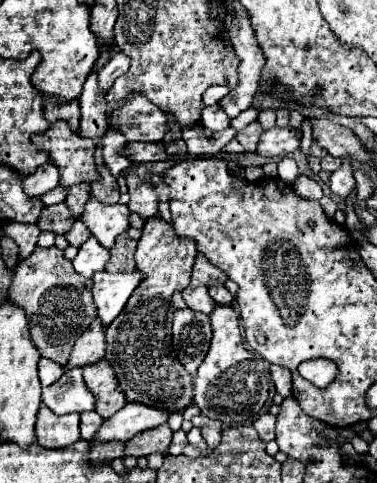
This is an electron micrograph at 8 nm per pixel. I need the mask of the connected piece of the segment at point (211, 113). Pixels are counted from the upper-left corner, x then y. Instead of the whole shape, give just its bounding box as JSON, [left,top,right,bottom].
[202,103,230,133]

